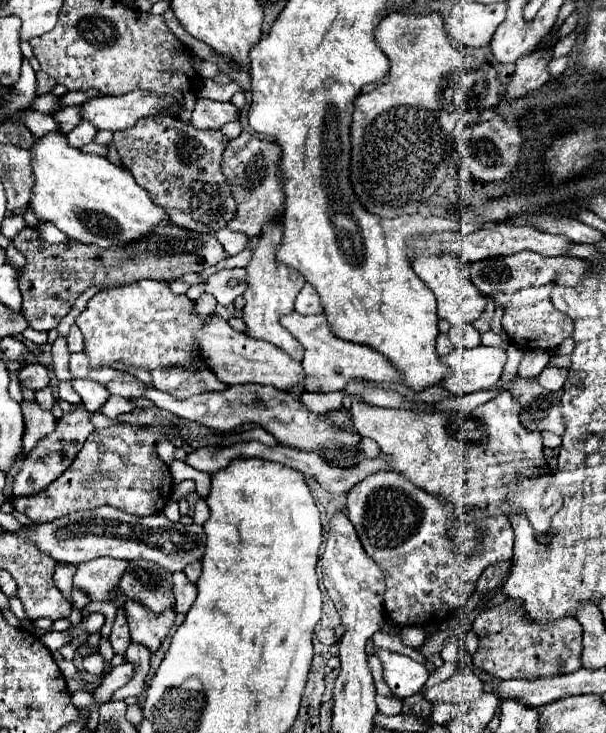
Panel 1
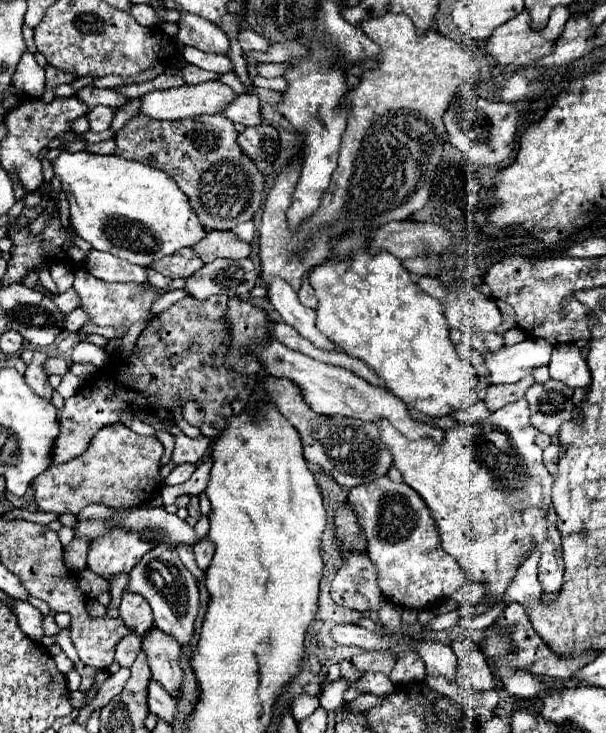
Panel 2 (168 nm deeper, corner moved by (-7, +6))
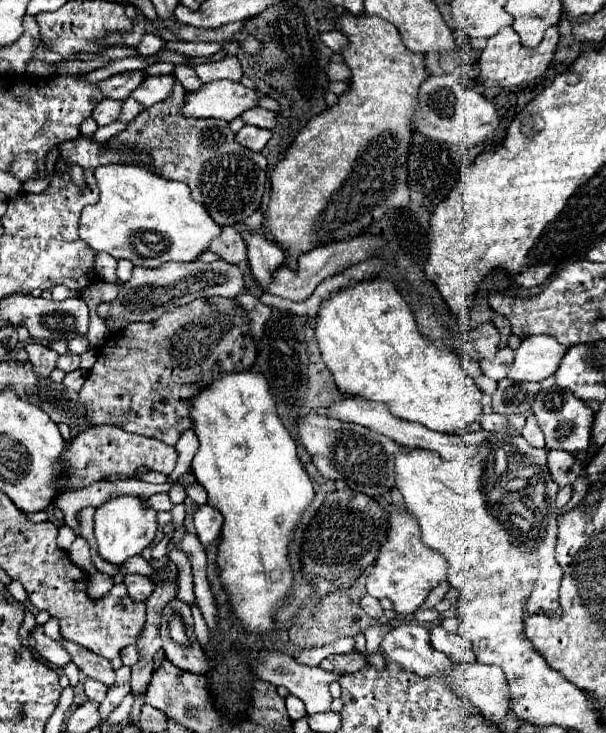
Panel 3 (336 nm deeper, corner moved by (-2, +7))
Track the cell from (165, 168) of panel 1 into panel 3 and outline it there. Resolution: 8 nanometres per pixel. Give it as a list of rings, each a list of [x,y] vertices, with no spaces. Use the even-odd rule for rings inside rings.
[[[175,82],[173,92],[163,102],[153,104],[151,108],[145,108],[133,122],[129,122],[127,130],[123,130],[121,134],[117,134],[109,140],[109,146],[111,148],[129,146],[129,148],[139,148],[143,152],[151,150],[155,170],[167,180],[185,182],[191,188],[191,196],[207,208],[207,212],[219,226],[243,224],[251,216],[251,206],[253,206],[253,210],[257,210],[261,206],[261,198],[263,198],[265,182],[267,182],[267,170],[265,170],[267,158],[259,152],[245,150],[243,146],[239,146],[235,142],[235,134],[227,122],[213,120],[213,118],[205,118],[205,120],[185,118],[181,108],[183,108],[183,86],[181,86],[181,82]]]

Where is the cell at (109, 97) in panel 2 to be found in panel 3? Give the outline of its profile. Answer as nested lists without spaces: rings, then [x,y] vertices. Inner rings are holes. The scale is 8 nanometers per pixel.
[[[141,70],[121,72],[117,76],[111,76],[103,82],[99,82],[99,90],[103,90],[103,94],[107,94],[107,98],[125,100],[143,80],[145,80],[145,72],[141,72]]]

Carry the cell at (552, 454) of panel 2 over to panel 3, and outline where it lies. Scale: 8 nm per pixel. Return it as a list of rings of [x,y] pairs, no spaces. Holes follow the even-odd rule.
[[[549,450],[549,472],[553,480],[563,488],[567,484],[573,484],[579,478],[581,462],[569,452]]]

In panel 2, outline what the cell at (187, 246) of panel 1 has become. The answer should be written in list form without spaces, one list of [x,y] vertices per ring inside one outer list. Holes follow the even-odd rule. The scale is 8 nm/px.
[[[206,231],[206,237],[192,249],[204,263],[212,263],[218,257],[242,259],[250,255],[250,243],[236,239],[232,231]]]

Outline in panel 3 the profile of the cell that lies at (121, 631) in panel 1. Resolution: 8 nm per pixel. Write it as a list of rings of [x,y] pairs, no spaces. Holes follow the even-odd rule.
[[[127,574],[125,586],[127,586],[127,592],[131,594],[133,600],[147,600],[147,596],[151,596],[151,592],[155,588],[153,582],[141,574]]]

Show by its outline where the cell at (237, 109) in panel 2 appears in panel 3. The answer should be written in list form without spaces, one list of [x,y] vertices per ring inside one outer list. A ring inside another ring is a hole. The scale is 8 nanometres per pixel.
[[[265,108],[247,110],[247,114],[243,114],[241,118],[243,118],[245,124],[259,126],[259,128],[267,128],[267,130],[273,130],[273,128],[275,128],[275,122],[277,122],[277,114],[265,110]]]

